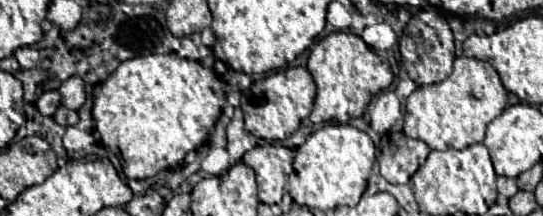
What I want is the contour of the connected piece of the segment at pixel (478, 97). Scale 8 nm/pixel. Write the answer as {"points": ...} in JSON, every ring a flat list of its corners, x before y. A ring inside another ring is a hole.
{"points":[[459,56,453,72,439,84,419,86,405,104,405,128,409,138,423,140,431,150,463,150,471,144,483,142,487,124,497,118,507,106,507,90,497,70,483,60]]}

